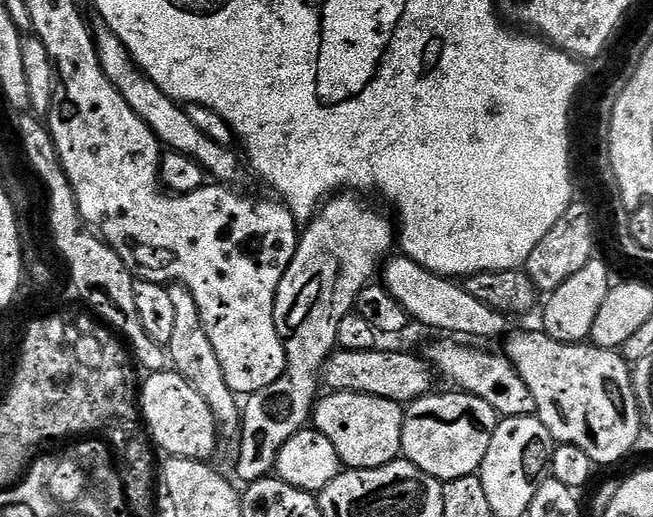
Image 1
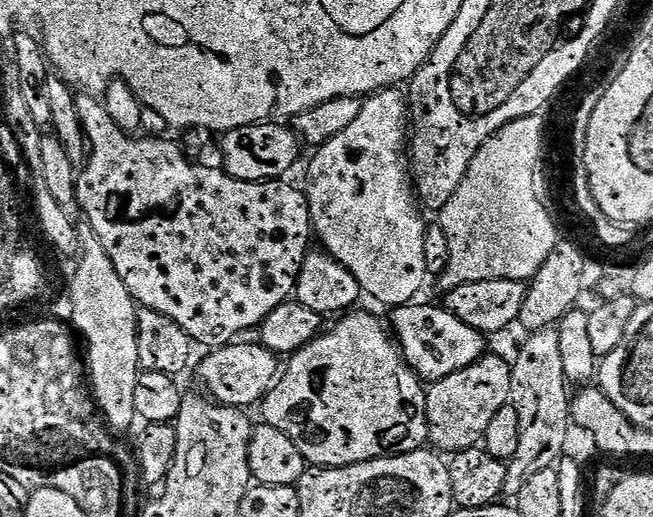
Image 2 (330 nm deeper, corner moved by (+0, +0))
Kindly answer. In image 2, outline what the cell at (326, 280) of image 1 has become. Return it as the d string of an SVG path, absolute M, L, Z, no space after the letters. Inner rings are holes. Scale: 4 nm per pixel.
M393 86L385 88L375 94L369 95L367 99L361 103L358 118L354 118L354 122L350 122L350 126L346 126L346 130L342 130L342 134L338 134L334 138L330 138L325 144L319 145L315 149L316 157L312 160L312 165L308 168L308 176L312 179L312 185L306 188L308 198L308 209L312 215L312 226L315 235L320 236L323 251L328 252L334 259L346 266L346 270L350 270L350 274L354 274L354 278L358 278L361 293L373 296L376 300L381 300L387 306L399 306L401 304L410 304L417 299L416 296L420 292L420 287L424 284L424 279L429 279L430 273L426 270L426 223L420 217L422 213L421 205L418 203L418 197L414 191L412 183L412 174L410 171L410 105L406 99L405 93L399 87Z

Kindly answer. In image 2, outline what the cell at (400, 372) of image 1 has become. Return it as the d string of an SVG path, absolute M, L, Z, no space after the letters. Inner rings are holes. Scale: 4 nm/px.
M233 342L224 348L207 353L208 357L200 364L200 376L208 383L215 399L226 408L251 409L251 404L259 405L278 379L282 364L279 364L277 353L264 347L263 343L244 344Z

